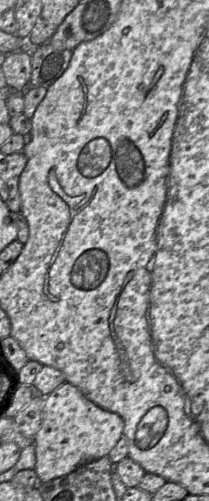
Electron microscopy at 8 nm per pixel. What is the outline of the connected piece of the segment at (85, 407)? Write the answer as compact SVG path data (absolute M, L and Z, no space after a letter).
M64 382L45 397L40 429L33 439L36 452L35 472L39 483L67 475L78 467L108 456L123 436L124 421L116 413L88 400L71 383Z

